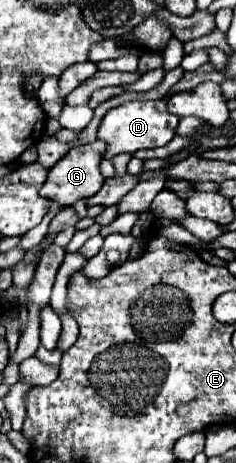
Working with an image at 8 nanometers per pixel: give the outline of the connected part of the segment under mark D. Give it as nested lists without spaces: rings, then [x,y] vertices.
[[[149,100],[149,102],[127,102],[123,106],[117,106],[109,110],[99,126],[97,138],[107,142],[105,158],[113,158],[117,154],[129,152],[135,154],[141,148],[155,148],[165,146],[175,136],[179,118],[169,112],[165,100]]]

